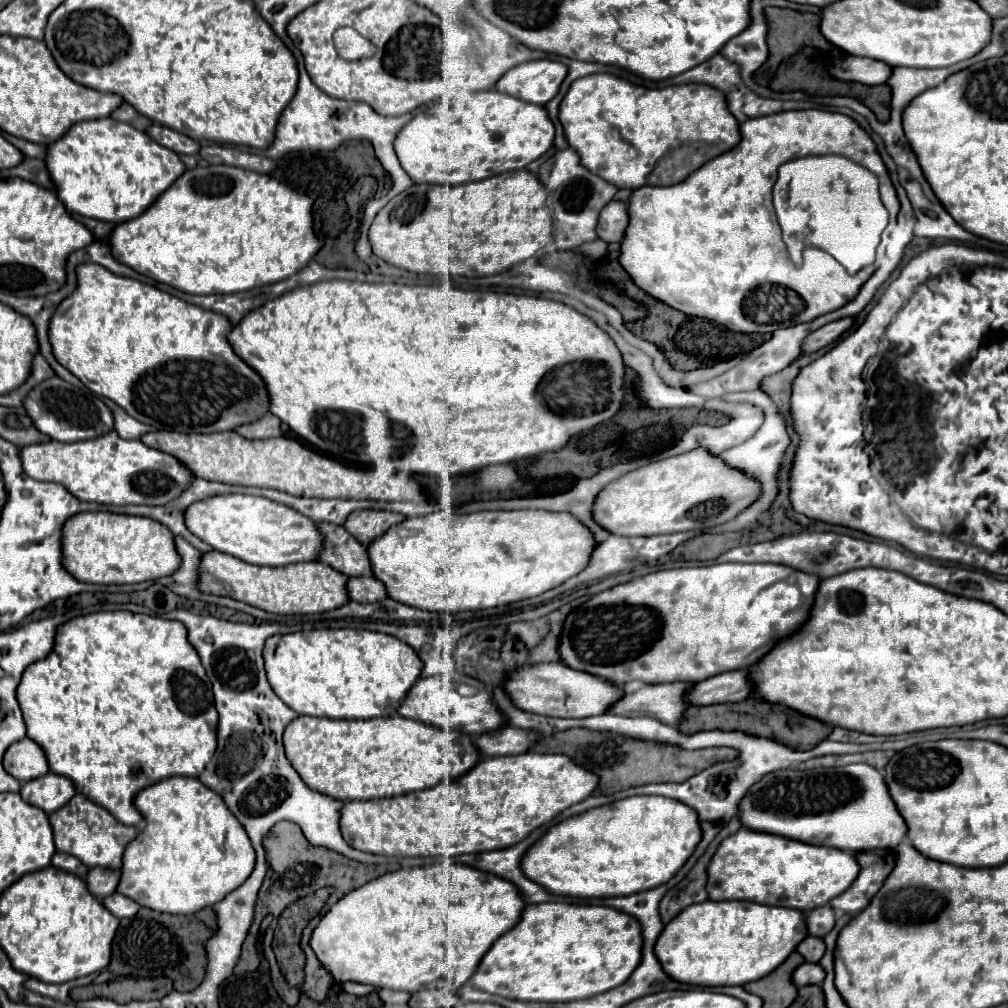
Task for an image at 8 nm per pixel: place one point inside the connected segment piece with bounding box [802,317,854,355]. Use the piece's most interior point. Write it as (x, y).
(818, 339)

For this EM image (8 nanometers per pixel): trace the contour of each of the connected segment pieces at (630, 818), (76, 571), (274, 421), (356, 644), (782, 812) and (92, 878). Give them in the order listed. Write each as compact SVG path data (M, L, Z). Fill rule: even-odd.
M658 795L628 797L628 799L614 801L610 805L588 809L576 817L552 825L528 849L528 853L524 853L520 861L520 869L524 869L524 875L530 881L544 885L544 889L556 895L584 897L584 899L618 897L628 893L640 893L644 889L654 889L666 883L668 879L672 879L674 873L694 853L700 839L702 839L702 831L698 825L698 817L688 805Z
M108 511L78 513L70 517L62 533L64 567L82 583L122 585L142 583L172 575L180 567L174 535L164 525L148 517L118 515Z
M266 413L260 417L260 421L254 421L252 425L240 425L240 429L234 429L238 435L246 439L266 439L266 437L278 437L280 433L280 419L272 413Z
M312 629L268 637L264 645L264 669L272 691L296 713L330 719L372 719L394 715L404 695L420 677L422 661L400 639L366 629Z
M866 763L810 771L790 767L768 773L742 797L738 819L744 827L754 831L768 831L772 835L842 851L892 849L906 835L906 823L882 775Z
M92 867L86 873L86 887L96 899L104 899L116 891L116 885L120 881L120 869L104 869L104 867Z

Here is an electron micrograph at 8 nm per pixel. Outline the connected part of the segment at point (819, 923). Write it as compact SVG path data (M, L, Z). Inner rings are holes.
M830 905L812 909L806 913L806 927L808 927L808 933L814 937L824 937L826 933L830 933L834 923L836 923L836 913Z

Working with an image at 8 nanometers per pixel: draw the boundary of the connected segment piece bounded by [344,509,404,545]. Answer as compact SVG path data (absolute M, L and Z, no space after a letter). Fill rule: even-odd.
M364 509L364 511L356 511L356 513L348 515L344 529L348 529L348 533L352 533L362 545L368 545L400 521L404 521L404 515L400 515L400 513Z

